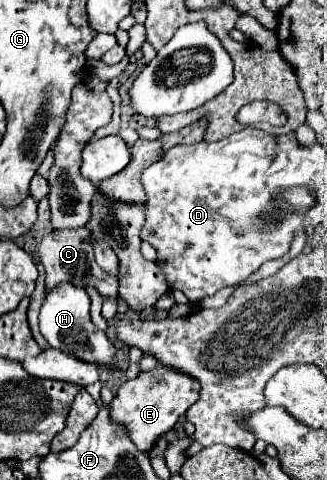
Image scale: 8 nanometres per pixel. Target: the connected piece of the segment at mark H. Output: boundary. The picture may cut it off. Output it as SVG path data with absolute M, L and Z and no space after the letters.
M64 282L56 290L52 290L44 298L44 304L40 310L40 330L52 348L60 348L68 356L74 354L82 362L92 362L98 368L104 368L108 372L116 372L116 368L114 368L116 346L106 336L106 332L100 332L92 324L92 320L90 320L90 296L84 288L70 286L70 282Z

